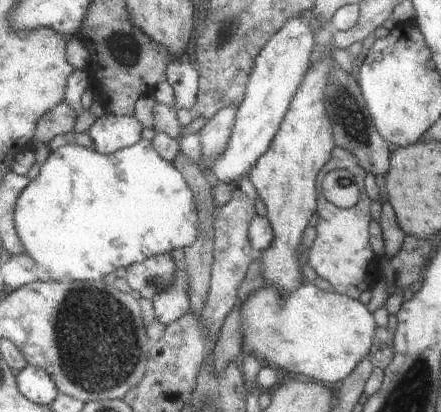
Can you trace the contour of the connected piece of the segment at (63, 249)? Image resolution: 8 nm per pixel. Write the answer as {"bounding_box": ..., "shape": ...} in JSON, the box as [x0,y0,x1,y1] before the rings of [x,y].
{"bounding_box":[16,139,199,282],"shape":[[[141,139],[140,143],[121,149],[115,154],[106,155],[100,153],[96,148],[87,148],[83,145],[67,145],[52,152],[47,162],[42,166],[41,172],[32,180],[32,183],[20,196],[16,208],[16,225],[21,240],[27,246],[27,254],[35,258],[37,264],[41,264],[51,278],[73,282],[73,280],[99,280],[101,276],[107,276],[111,272],[117,272],[121,268],[129,268],[135,262],[145,262],[151,256],[167,255],[173,250],[191,246],[199,236],[199,214],[198,206],[193,188],[189,186],[186,176],[173,162],[168,161],[157,149],[154,141]]]}

